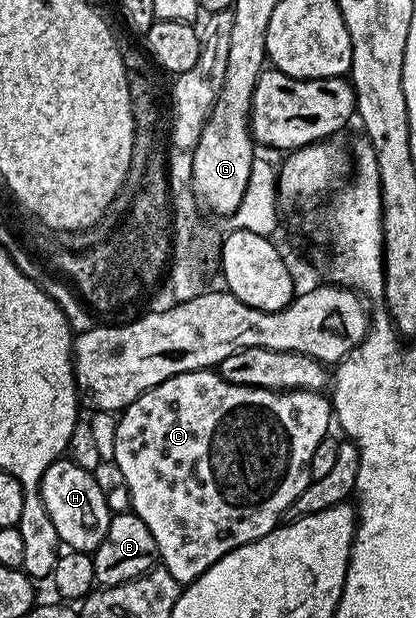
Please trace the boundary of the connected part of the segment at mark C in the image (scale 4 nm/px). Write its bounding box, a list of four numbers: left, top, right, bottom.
[112,369,332,584]

